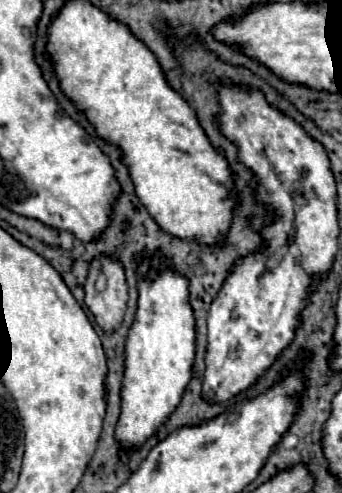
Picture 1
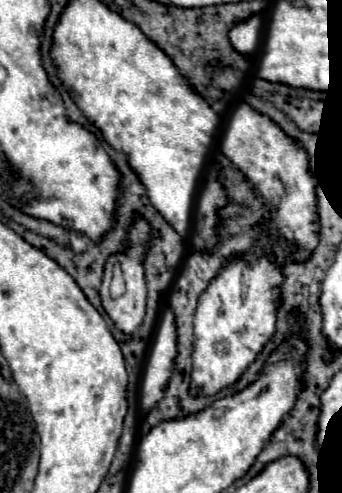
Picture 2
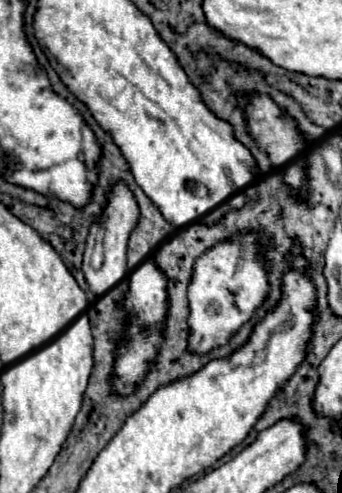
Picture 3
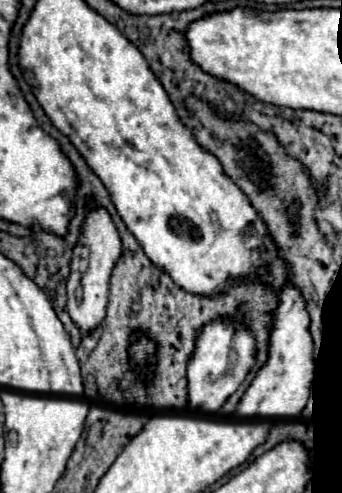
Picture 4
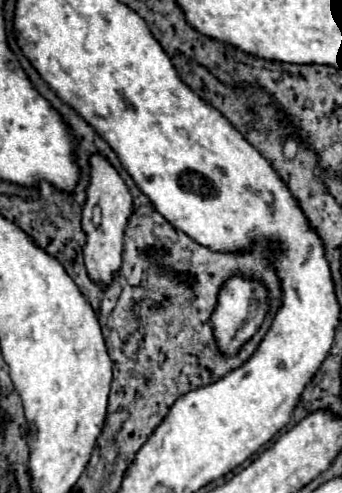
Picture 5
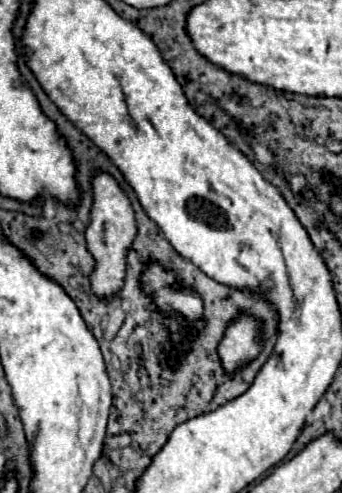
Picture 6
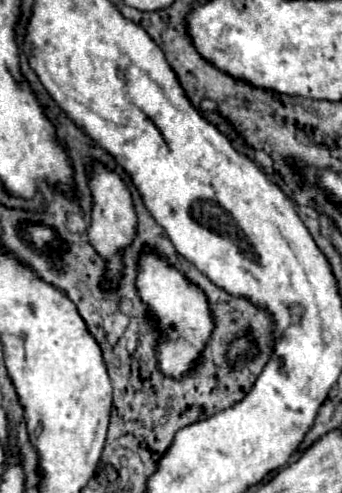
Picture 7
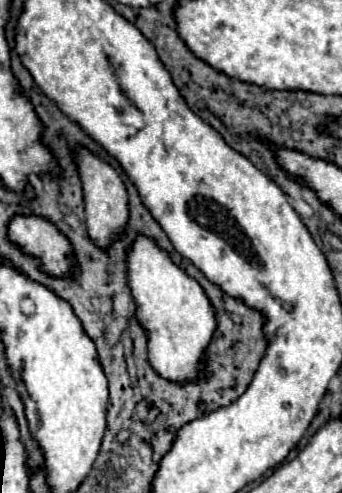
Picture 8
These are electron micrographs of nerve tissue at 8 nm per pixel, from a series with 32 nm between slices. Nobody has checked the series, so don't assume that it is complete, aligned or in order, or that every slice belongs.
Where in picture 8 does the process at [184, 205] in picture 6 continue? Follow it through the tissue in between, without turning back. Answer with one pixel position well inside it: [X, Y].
[236, 225]

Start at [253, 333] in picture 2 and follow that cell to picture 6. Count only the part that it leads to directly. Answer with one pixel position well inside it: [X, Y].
[242, 343]

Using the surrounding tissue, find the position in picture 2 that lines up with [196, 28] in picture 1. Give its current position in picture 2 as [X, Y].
[217, 34]

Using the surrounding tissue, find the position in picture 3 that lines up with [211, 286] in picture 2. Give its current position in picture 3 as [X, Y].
[207, 247]

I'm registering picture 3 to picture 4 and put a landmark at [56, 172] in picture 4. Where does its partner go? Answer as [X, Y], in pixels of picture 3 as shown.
[71, 138]

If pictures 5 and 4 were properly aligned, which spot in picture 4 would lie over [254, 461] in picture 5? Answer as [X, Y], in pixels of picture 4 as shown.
[231, 478]

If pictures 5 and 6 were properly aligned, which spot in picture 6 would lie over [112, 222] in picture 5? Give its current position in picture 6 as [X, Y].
[118, 246]

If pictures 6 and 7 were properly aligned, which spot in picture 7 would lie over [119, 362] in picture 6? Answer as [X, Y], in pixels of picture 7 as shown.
[121, 364]

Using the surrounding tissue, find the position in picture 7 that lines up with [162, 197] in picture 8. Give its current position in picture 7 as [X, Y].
[166, 200]

